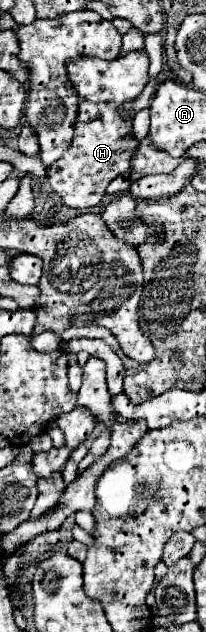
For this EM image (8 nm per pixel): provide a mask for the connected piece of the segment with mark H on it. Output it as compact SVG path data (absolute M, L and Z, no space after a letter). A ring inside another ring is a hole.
M133 51L125 57L113 59L113 61L103 61L103 59L93 59L93 57L81 57L79 61L69 65L69 75L71 75L71 83L75 85L75 89L79 91L79 117L75 121L75 137L71 147L63 153L61 159L57 159L49 169L47 169L47 177L49 177L49 185L51 189L61 197L61 201L69 207L75 209L89 209L95 207L103 201L105 195L105 187L119 177L121 173L127 173L131 167L131 157L137 153L139 149L139 139L131 133L133 125L131 119L125 113L125 105L131 103L135 97L141 95L141 91L145 89L149 75L149 59L145 55L145 51Z

